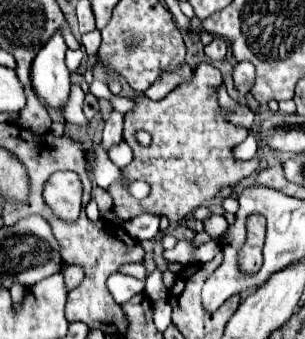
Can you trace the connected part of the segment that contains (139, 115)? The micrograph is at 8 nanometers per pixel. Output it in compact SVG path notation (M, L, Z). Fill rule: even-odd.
M198 64L192 72L192 80L190 82L184 82L180 84L178 88L174 88L166 98L154 102L146 96L134 96L134 108L130 112L126 112L124 116L124 140L126 144L134 150L134 160L132 164L124 166L122 168L122 176L124 176L124 184L112 184L108 188L108 192L112 194L114 198L114 206L112 206L112 212L116 216L116 222L126 222L138 214L156 214L156 216L166 216L170 224L176 224L180 222L182 218L186 218L190 212L194 212L198 206L202 206L204 202L210 202L218 190L222 188L228 188L228 186L236 186L242 178L250 176L252 172L256 172L260 168L260 158L254 156L252 160L248 162L242 162L242 160L236 160L232 150L244 142L244 138L248 136L248 130L246 128L240 128L240 126L228 126L228 122L220 116L220 108L218 108L218 88L222 84L222 74L218 68L214 68L212 64ZM136 130L146 130L150 136L152 136L152 144L148 148L140 146L134 138ZM132 180L144 180L150 184L150 194L148 198L144 200L136 200L130 196L128 188L126 188L126 182L132 182Z

